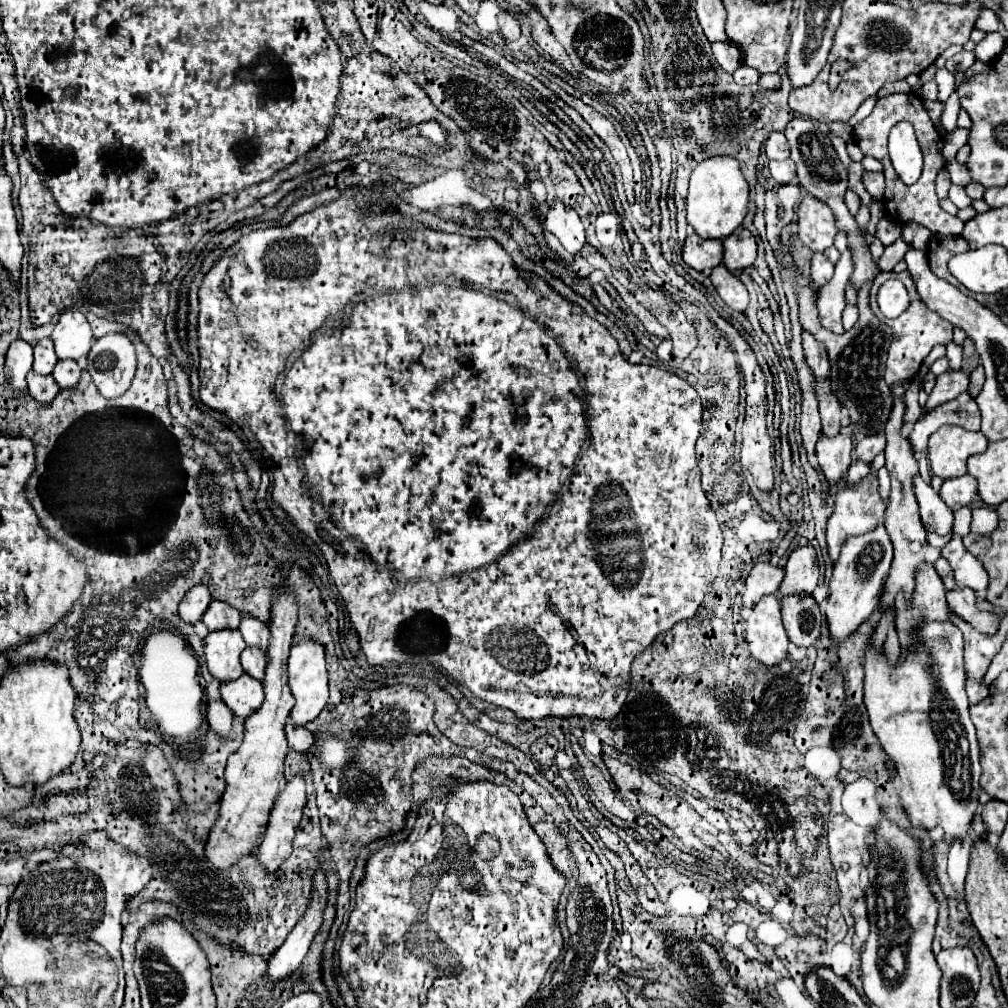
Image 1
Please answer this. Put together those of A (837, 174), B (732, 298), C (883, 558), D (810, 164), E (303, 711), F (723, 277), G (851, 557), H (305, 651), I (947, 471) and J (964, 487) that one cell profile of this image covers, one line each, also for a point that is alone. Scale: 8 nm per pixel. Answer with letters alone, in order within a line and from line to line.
A D
B F
C G
E H
I
J

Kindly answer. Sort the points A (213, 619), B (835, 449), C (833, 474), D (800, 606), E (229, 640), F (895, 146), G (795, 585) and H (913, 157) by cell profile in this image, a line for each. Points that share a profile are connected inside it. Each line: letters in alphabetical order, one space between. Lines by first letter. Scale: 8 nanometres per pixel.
A
B C
D
E
F H
G

